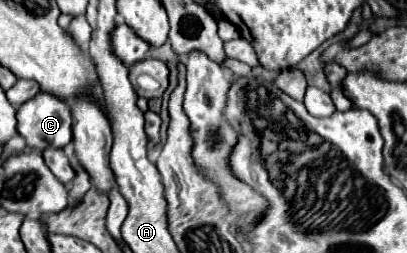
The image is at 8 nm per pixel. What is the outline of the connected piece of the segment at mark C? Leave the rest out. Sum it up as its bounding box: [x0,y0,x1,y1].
[17,93,71,151]

